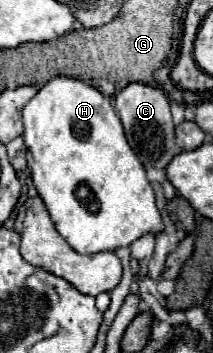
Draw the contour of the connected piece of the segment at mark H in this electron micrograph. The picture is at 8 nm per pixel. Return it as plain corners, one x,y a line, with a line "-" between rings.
56,76
48,80
24,106
22,138
28,148
28,166
34,188
44,200
58,234
76,252
96,254
104,250
116,250
120,246
130,246
146,232
156,234
164,228
144,166
132,152
124,136
120,116
112,108
110,98
106,98
98,88
68,76

